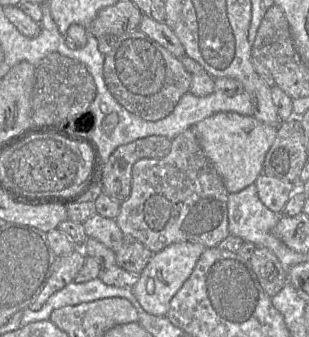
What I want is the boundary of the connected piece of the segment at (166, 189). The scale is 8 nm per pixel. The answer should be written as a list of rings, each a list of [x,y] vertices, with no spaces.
[[[188,128],[172,139],[165,157],[143,158],[134,163],[131,193],[120,203],[115,221],[125,237],[134,238],[154,254],[180,242],[217,247],[229,236],[228,196],[222,178],[201,148],[195,132]]]

